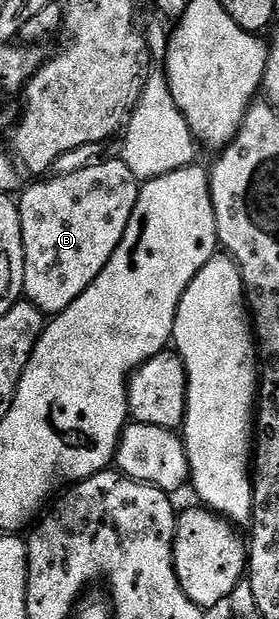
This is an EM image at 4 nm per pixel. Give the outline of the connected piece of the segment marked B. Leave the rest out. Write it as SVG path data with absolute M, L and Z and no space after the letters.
M121 159L85 165L62 177L52 177L38 180L38 185L26 188L19 197L25 256L23 297L46 315L71 307L91 287L99 271L107 267L127 231L127 223L131 223L139 192L137 176Z

